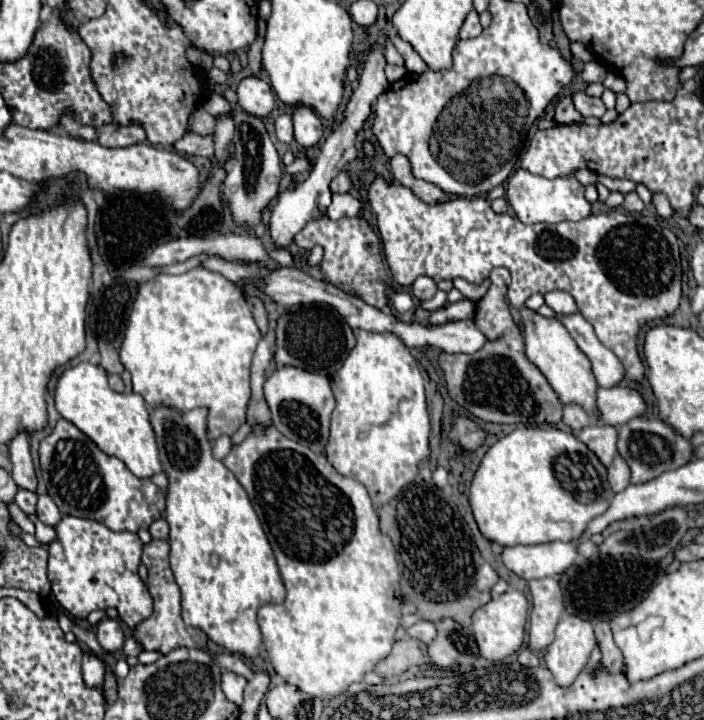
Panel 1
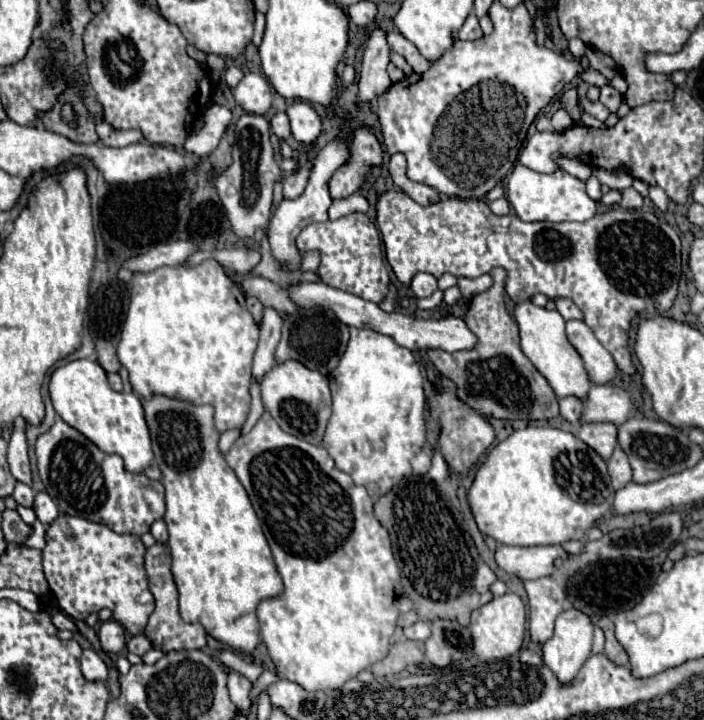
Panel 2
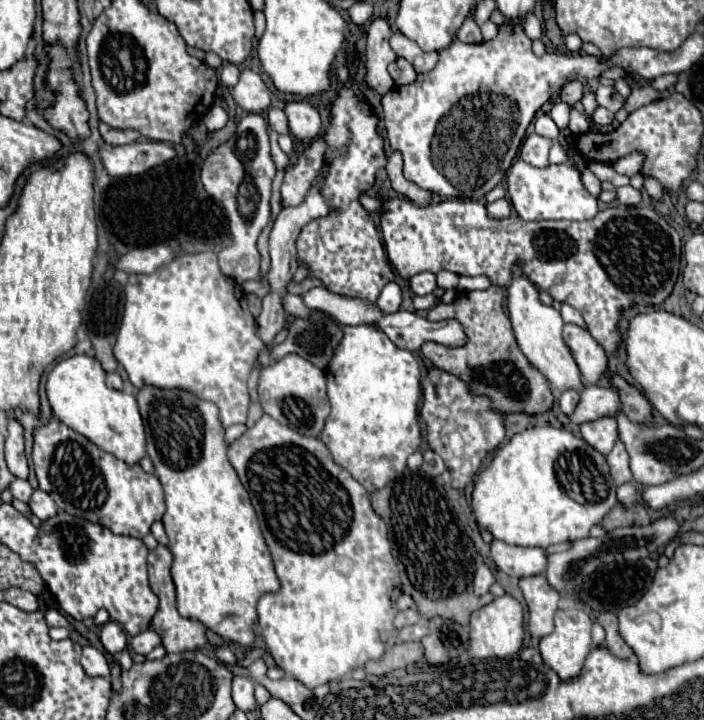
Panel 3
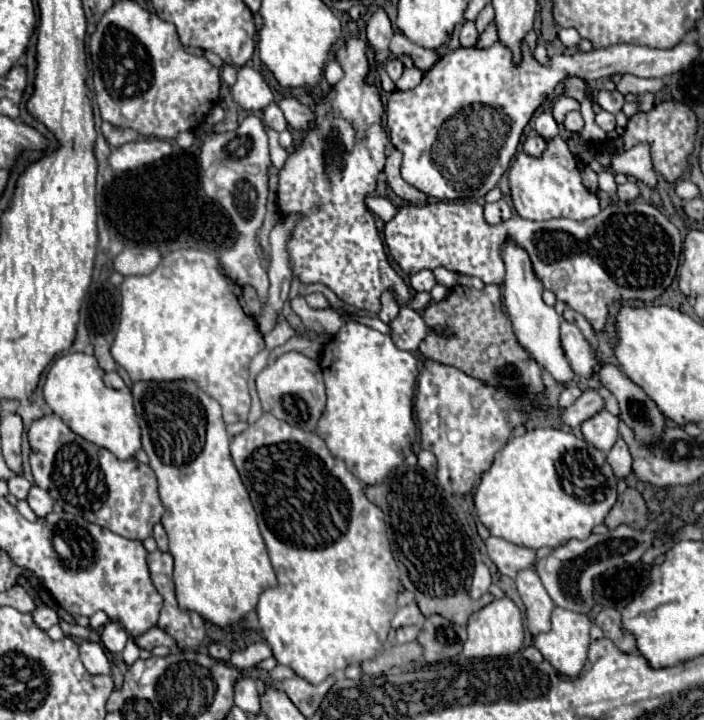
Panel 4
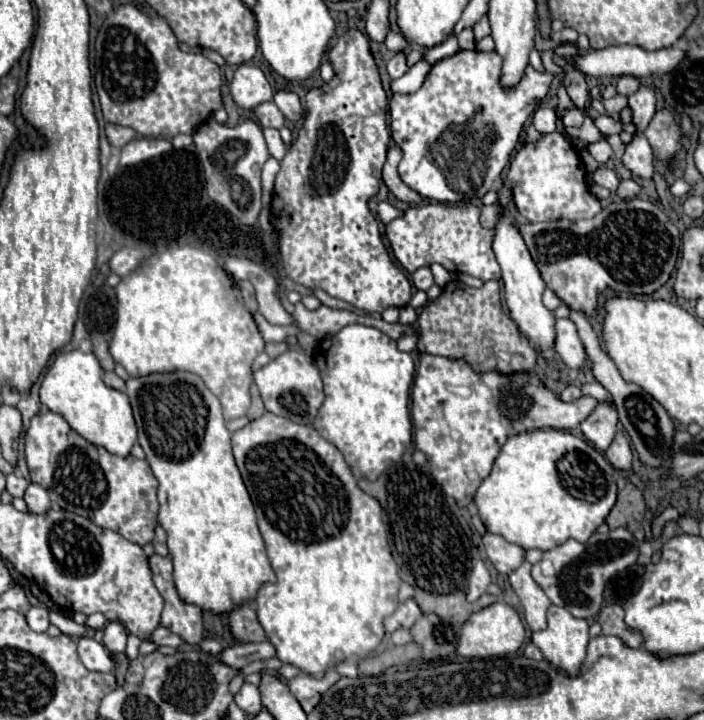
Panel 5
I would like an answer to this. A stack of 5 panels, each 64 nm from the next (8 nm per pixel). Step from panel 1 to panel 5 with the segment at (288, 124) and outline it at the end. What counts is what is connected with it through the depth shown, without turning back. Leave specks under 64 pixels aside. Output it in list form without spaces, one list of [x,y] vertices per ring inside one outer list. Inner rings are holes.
[[[262,102],[254,108],[254,118],[262,128],[282,128],[284,126],[284,116],[276,108],[274,102]]]

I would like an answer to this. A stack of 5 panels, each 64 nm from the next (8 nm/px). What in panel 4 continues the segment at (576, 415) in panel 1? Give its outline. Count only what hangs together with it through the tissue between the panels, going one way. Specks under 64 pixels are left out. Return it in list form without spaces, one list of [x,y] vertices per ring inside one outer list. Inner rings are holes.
[[[566,386],[564,392],[560,394],[560,408],[570,406],[570,404],[580,396],[580,394],[582,394],[582,390],[580,390],[578,386]]]

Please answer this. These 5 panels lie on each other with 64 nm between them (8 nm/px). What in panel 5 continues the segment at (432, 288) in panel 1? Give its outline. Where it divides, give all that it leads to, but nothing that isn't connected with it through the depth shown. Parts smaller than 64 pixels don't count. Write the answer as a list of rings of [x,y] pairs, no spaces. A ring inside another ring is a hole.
[[[418,268],[414,274],[412,274],[412,282],[418,290],[428,290],[432,284],[434,284],[434,276],[430,272],[430,268]]]

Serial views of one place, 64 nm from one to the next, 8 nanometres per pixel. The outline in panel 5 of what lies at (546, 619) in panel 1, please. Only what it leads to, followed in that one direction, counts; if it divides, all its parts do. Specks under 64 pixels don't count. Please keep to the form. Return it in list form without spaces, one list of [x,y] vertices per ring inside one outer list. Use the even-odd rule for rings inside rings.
[[[522,562],[514,572],[508,574],[510,586],[516,590],[522,606],[524,606],[524,618],[532,630],[542,630],[546,626],[546,610],[550,606],[548,596],[530,576],[530,564]]]

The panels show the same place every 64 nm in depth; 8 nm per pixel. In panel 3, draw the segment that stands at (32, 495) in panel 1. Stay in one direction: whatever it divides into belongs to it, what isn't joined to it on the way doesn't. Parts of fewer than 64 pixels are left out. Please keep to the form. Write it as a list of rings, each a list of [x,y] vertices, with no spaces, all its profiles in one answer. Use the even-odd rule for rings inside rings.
[[[16,478],[12,484],[10,484],[10,492],[14,498],[22,500],[22,502],[28,502],[28,498],[32,496],[32,486],[28,480],[20,480]]]

